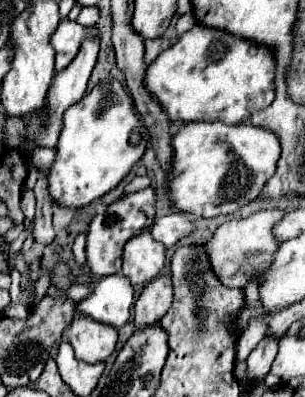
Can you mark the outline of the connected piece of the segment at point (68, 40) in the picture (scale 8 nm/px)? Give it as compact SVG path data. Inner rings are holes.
M68 18L58 24L58 28L54 30L50 38L52 48L56 52L56 70L64 70L74 60L86 34L98 34L98 30L80 26Z

